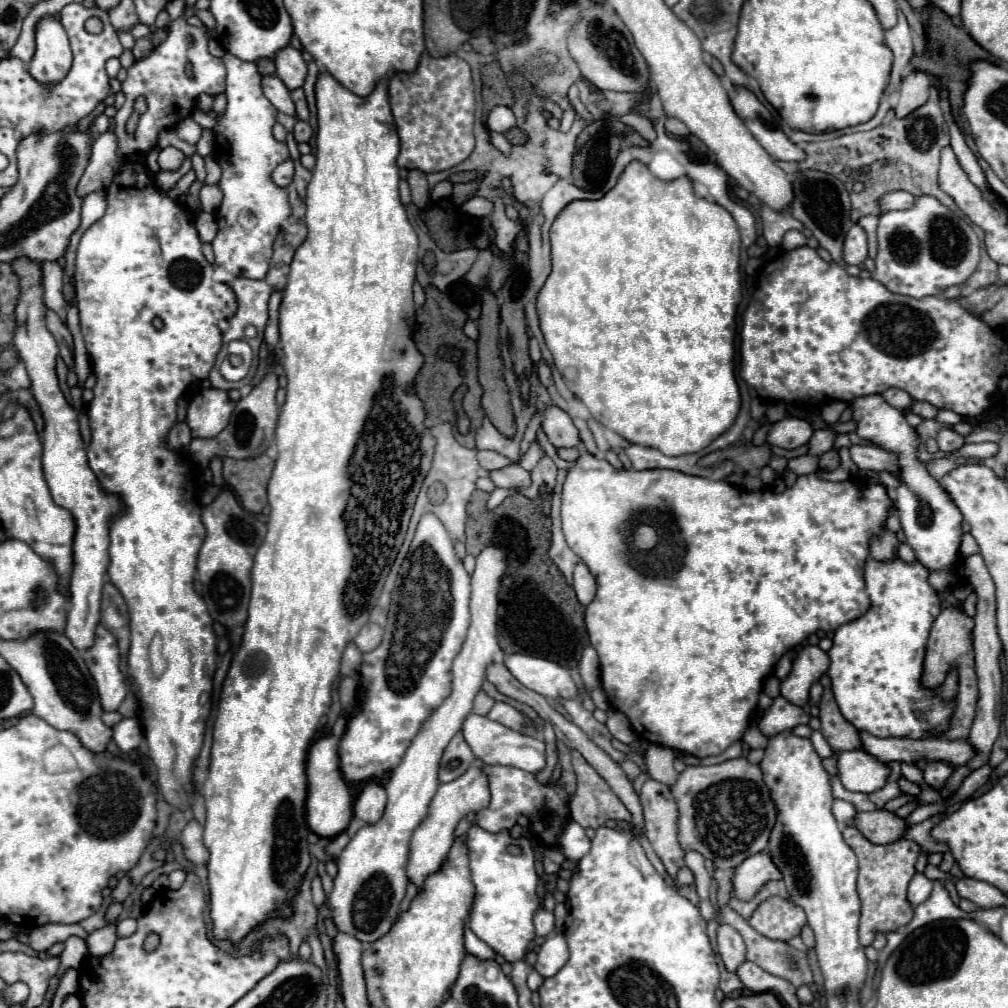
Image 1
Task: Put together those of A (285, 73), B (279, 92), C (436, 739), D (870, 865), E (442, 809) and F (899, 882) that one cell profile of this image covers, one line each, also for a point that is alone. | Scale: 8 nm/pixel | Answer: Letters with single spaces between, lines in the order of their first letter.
A
B
C
D F
E

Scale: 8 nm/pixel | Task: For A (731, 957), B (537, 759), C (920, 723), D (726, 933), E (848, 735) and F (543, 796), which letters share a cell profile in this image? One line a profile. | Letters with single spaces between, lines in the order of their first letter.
A D
B
C
E
F

